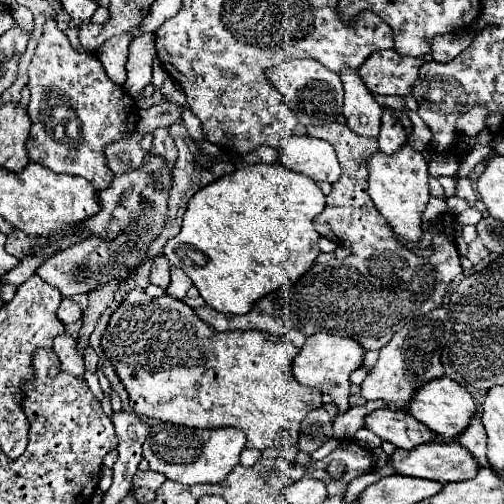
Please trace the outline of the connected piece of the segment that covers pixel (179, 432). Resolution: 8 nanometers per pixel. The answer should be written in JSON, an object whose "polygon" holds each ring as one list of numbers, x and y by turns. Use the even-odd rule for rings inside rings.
{"polygon":[[158,423,152,427,150,435,144,441,144,459,150,463,152,471,164,473,168,479,198,485,198,483,218,483,238,465,238,457,244,449,244,433,236,427,218,427,218,429,192,429,180,425]]}

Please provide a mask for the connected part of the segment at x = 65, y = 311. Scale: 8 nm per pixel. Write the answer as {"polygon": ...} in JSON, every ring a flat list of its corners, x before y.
{"polygon":[[64,297,62,303,60,303,60,307,58,307,58,319,60,319,64,325,68,325,68,323,76,323,76,321,80,321,80,317,82,317,82,309,80,309,80,305,78,305,76,301]]}

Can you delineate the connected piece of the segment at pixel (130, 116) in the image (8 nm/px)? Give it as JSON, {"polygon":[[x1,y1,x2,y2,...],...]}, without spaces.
{"polygon":[[56,21,44,25,44,35,28,67,32,99,28,113,32,119,30,139,26,143,32,161,52,169,88,179,96,191,110,185,114,173,106,163,106,145,124,141,136,129,138,109,134,99,112,83,94,53,74,51,68,37,56,27]]}

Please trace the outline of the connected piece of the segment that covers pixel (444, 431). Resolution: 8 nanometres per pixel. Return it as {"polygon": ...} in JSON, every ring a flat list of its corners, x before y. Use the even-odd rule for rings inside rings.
{"polygon":[[440,377,440,379,434,379,434,381,422,385,410,399,410,413,442,437,454,437,454,435,462,433,466,429,470,417,474,415,474,411,476,411,476,405,474,405,472,395,456,381,450,381,448,377]]}

